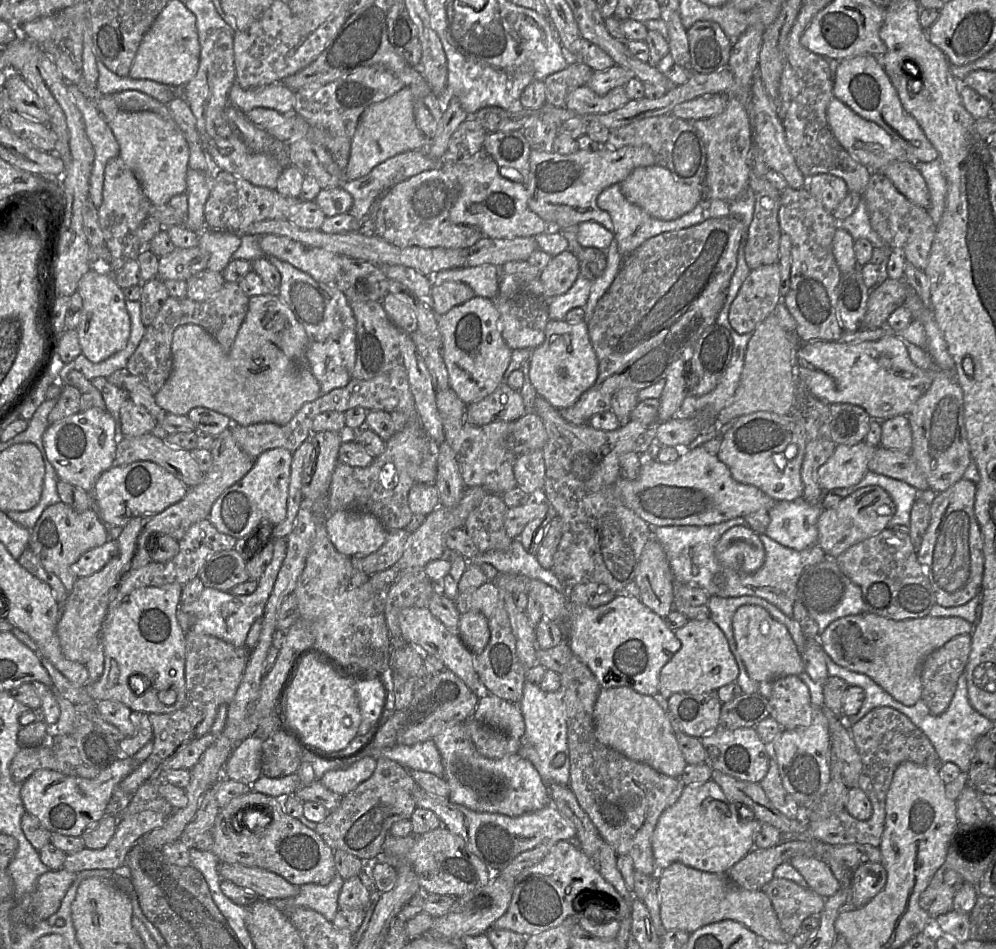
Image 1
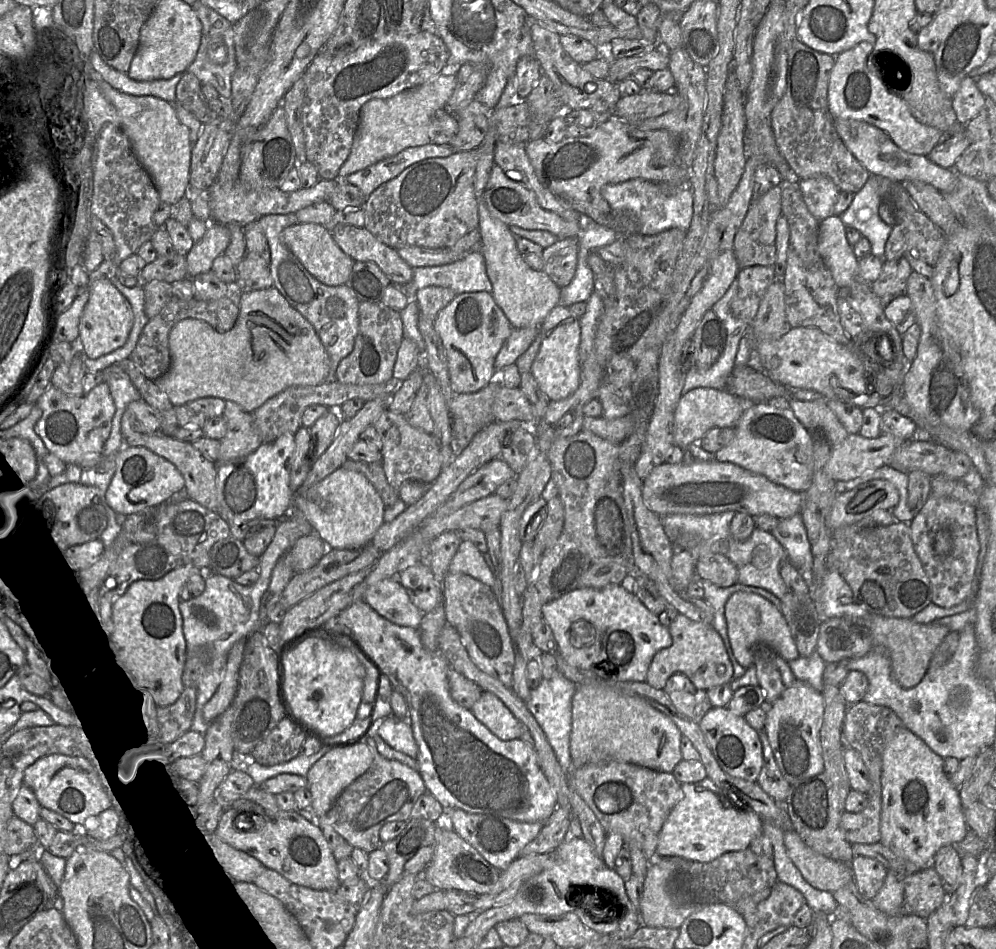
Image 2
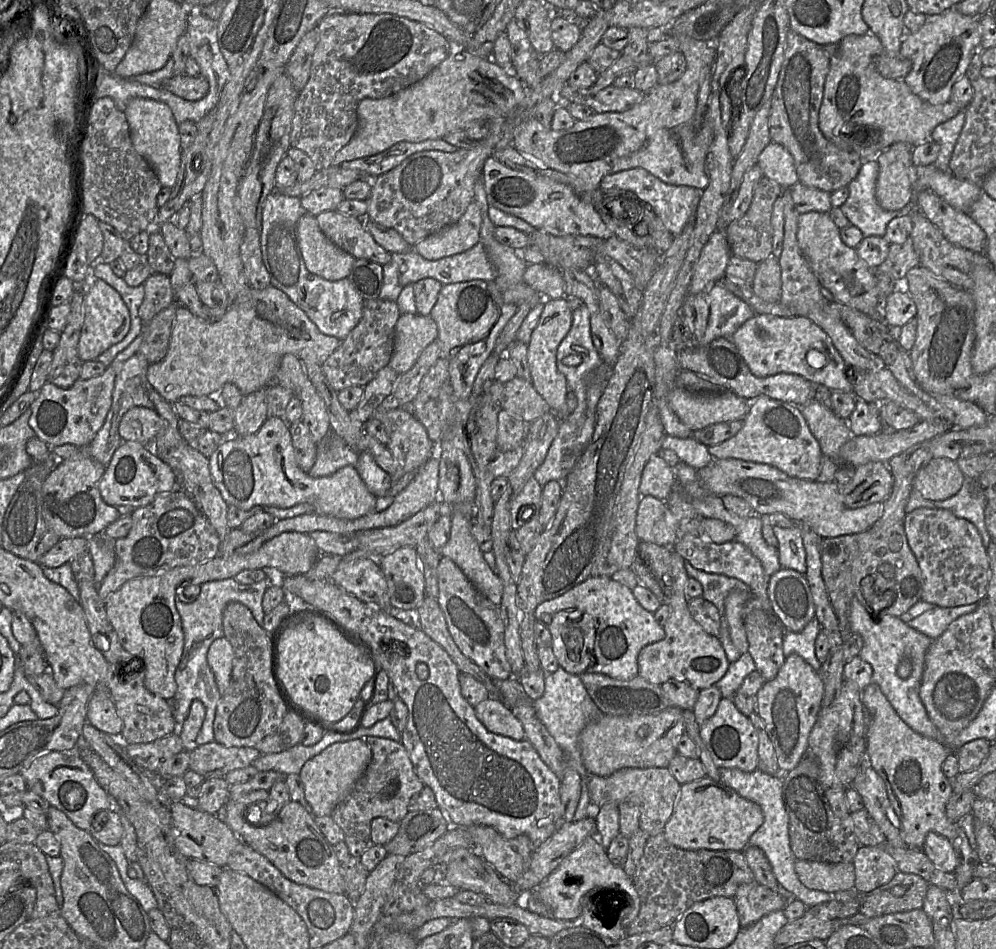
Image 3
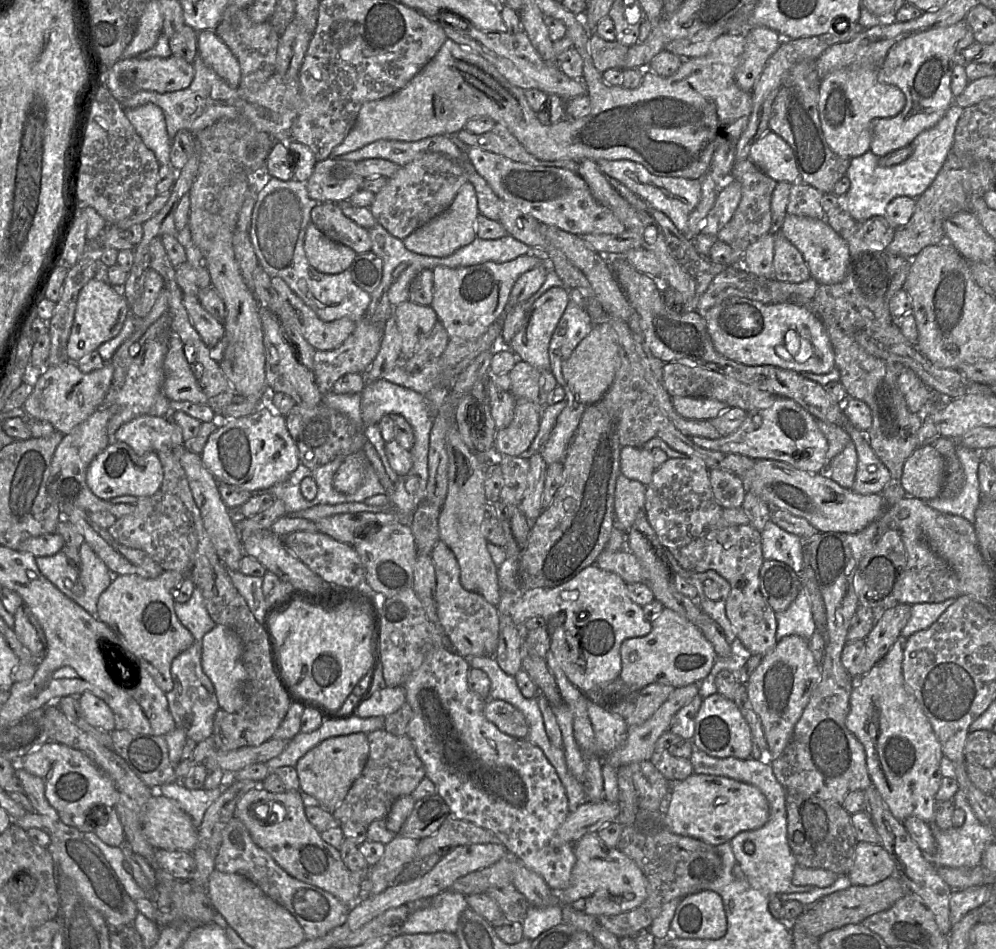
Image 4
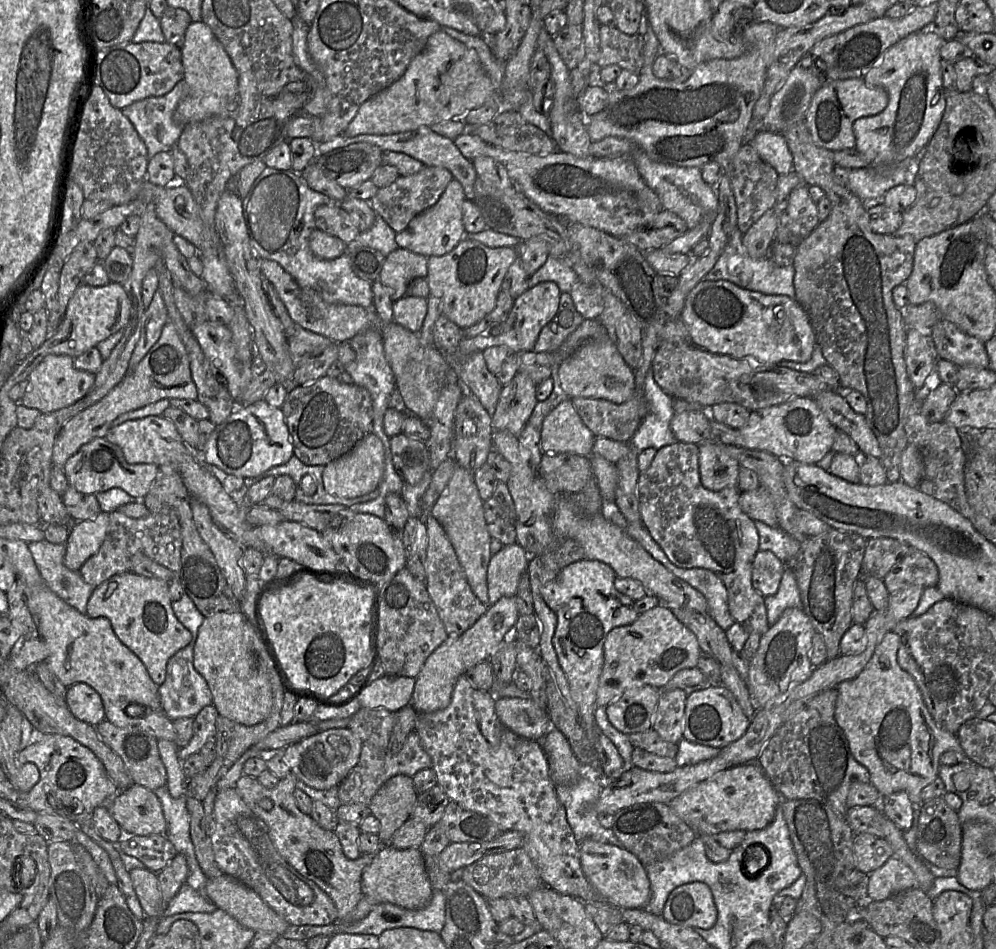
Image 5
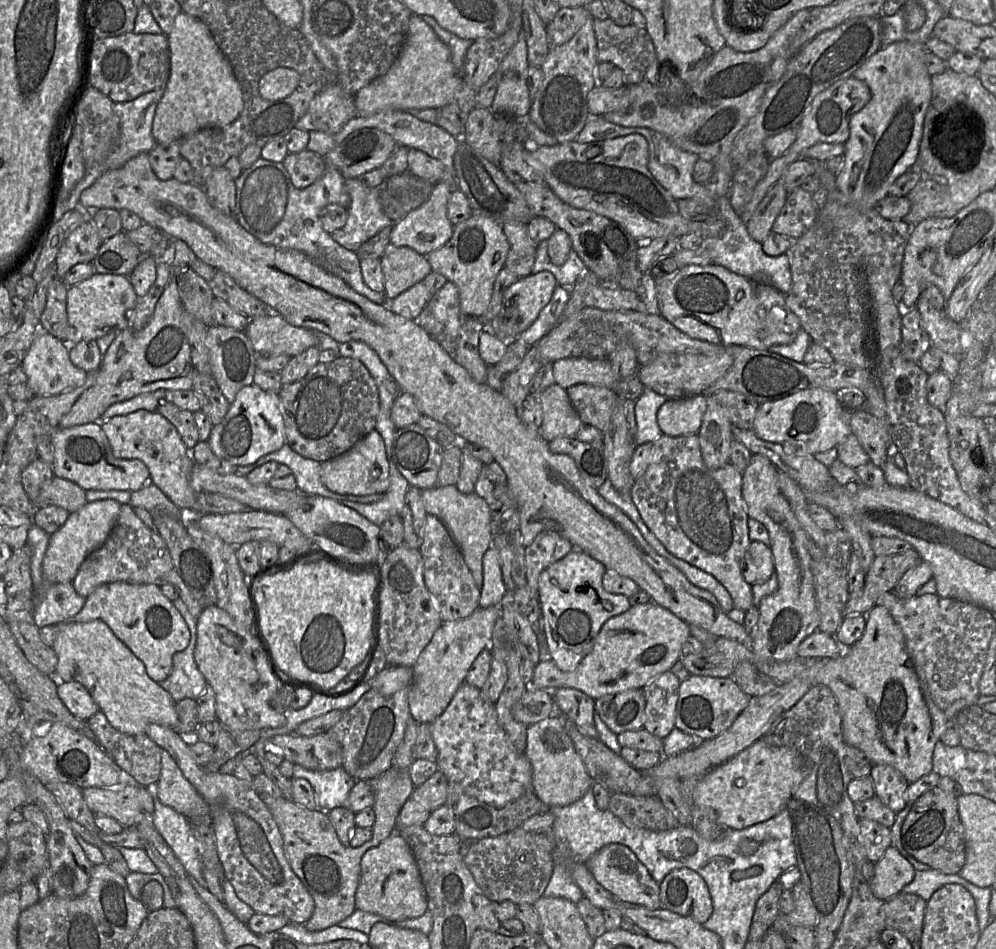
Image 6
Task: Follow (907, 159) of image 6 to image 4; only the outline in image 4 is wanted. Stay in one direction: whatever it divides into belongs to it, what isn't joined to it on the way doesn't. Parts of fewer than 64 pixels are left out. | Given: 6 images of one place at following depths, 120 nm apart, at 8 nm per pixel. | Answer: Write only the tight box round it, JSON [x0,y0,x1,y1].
[870,21,968,157]

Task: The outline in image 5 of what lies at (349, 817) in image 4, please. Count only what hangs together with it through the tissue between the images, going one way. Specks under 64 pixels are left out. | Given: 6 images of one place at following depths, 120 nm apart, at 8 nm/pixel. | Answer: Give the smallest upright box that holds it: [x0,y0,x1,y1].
[338,731,432,806]

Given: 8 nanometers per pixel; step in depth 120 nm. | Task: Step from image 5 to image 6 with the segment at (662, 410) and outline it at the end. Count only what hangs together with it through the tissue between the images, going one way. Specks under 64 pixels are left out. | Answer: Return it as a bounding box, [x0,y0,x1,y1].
[634,388,668,444]

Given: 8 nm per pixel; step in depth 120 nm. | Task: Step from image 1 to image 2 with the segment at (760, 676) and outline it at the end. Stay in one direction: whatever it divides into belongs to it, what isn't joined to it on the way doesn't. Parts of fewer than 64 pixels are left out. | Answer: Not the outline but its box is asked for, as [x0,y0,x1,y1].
[725,591,800,669]

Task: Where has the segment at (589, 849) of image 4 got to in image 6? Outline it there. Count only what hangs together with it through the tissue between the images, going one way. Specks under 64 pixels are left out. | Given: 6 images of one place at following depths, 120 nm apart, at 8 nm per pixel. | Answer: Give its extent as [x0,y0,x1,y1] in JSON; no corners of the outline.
[586,843,661,909]

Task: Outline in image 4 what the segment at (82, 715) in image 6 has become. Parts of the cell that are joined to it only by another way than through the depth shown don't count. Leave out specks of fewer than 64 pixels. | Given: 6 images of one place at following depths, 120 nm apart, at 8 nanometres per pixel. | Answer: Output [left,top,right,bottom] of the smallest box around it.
[77,691,117,733]

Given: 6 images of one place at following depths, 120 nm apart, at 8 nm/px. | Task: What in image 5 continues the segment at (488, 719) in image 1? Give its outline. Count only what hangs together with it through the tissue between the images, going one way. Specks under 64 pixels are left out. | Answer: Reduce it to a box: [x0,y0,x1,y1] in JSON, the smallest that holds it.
[495,698,552,740]

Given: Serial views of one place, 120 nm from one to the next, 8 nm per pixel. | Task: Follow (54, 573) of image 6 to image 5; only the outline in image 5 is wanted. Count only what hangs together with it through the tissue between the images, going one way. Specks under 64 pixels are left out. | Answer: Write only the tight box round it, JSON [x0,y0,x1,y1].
[65,512,110,571]

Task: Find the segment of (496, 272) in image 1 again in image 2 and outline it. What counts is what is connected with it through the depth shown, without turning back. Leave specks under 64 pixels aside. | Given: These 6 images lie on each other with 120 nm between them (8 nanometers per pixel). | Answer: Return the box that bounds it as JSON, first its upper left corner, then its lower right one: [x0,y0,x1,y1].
[402,249,493,297]

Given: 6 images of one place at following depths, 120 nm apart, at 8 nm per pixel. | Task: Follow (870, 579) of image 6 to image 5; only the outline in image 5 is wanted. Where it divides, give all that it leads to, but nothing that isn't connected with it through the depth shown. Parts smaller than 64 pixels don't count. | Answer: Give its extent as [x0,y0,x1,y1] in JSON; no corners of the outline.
[883,549,939,595]

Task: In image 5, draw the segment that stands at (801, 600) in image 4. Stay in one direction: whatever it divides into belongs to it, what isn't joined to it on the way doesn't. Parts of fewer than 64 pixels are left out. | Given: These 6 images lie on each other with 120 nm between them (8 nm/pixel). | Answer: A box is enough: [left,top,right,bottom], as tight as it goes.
[764,567,802,626]

